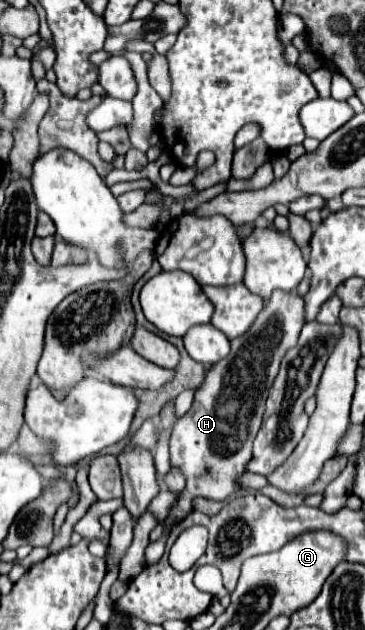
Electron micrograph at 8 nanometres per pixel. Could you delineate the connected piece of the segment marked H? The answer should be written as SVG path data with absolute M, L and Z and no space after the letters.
M274 291L274 295L270 295L270 299L266 301L258 319L254 321L254 327L250 327L250 331L246 331L246 335L240 335L238 339L232 341L232 351L230 351L228 359L222 359L222 363L214 363L210 367L204 383L196 389L194 403L192 403L190 411L182 419L176 421L174 431L172 431L170 461L174 467L182 469L182 473L186 475L186 487L180 493L178 503L170 511L170 517L166 519L166 529L176 519L180 521L192 511L192 499L196 495L206 497L206 499L214 499L214 501L224 501L230 495L236 495L240 491L236 477L244 473L246 463L250 461L252 441L254 441L254 437L260 429L260 423L262 423L268 391L270 391L270 387L278 375L282 355L290 347L296 345L302 325L304 325L304 299L294 291L290 291L290 293Z

